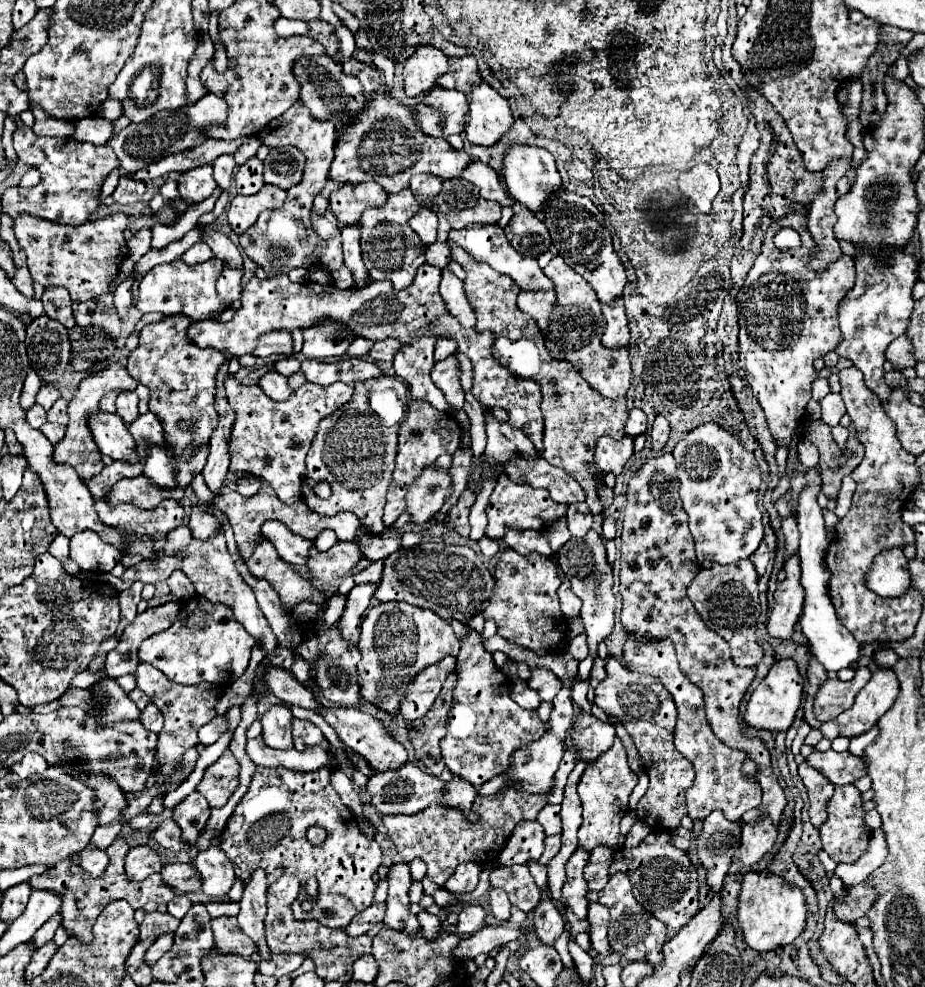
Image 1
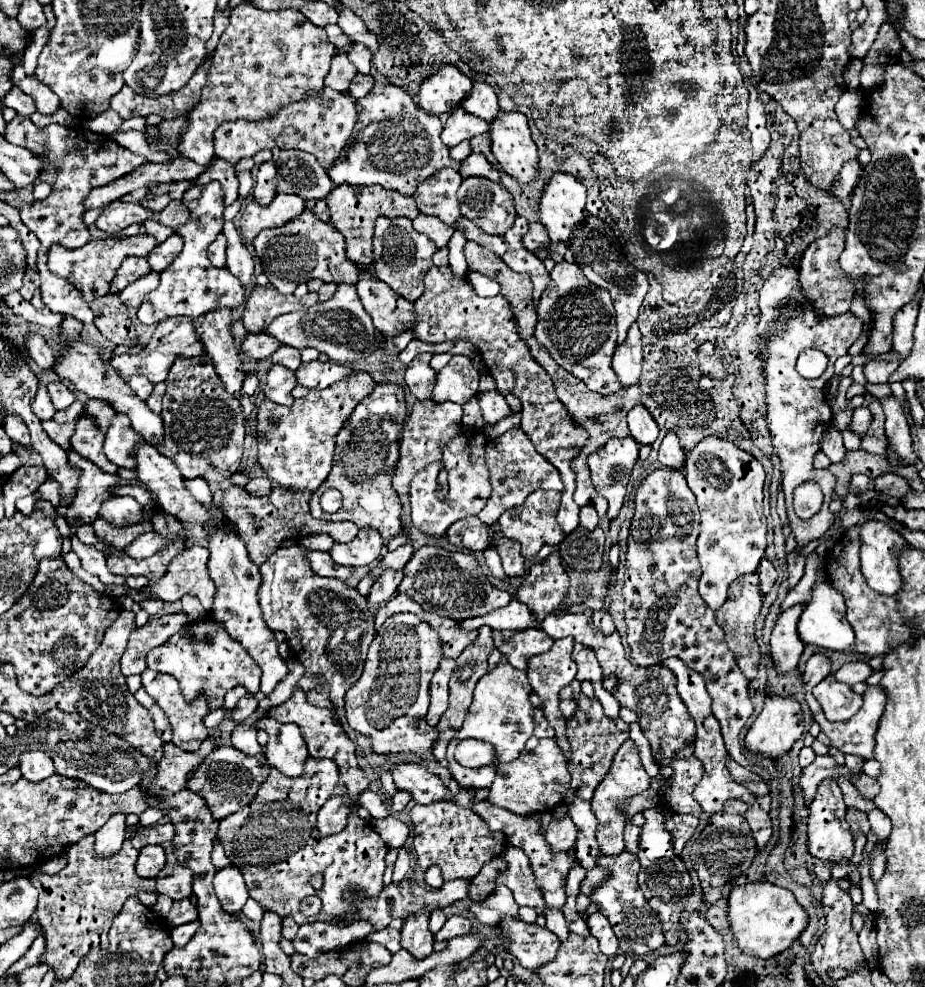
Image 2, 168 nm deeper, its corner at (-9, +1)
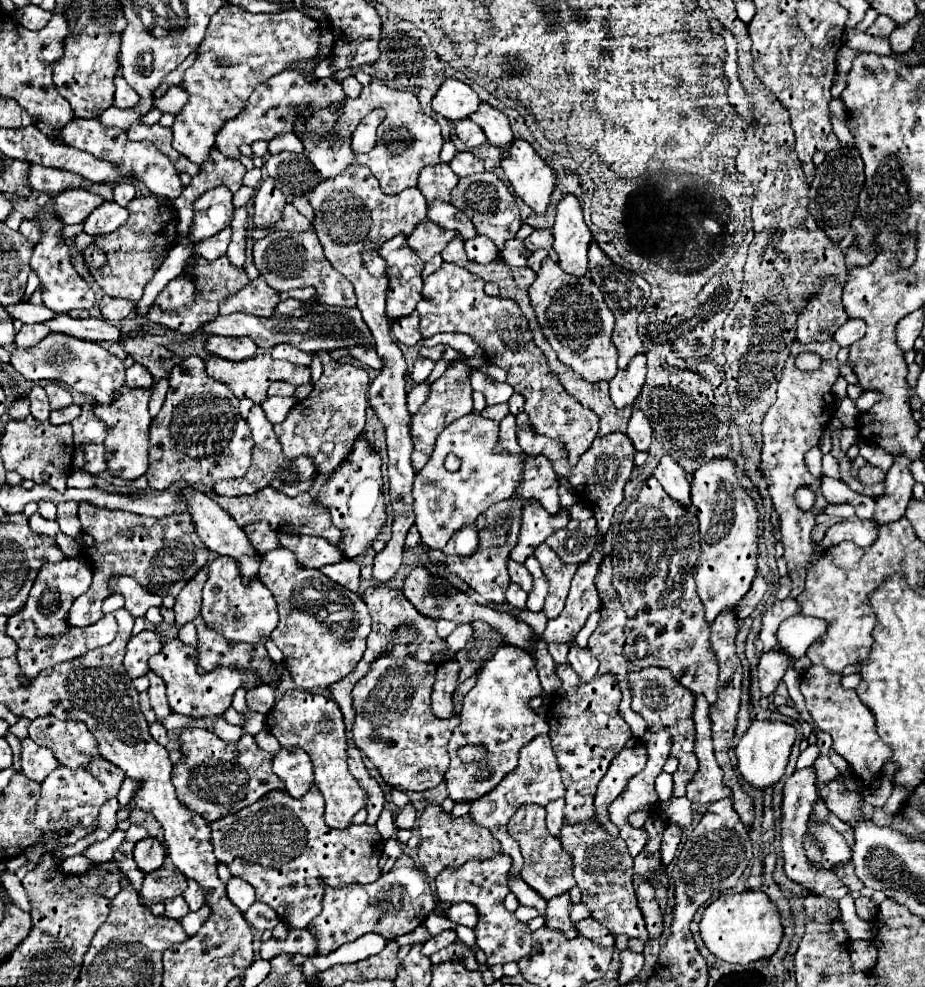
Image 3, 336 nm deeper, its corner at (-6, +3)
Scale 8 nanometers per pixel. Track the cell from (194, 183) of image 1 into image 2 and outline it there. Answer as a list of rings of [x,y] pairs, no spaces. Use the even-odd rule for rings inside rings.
[[[220,182],[188,188],[184,192],[182,204],[190,210],[190,220],[176,228],[176,234],[184,240],[184,248],[178,258],[160,274],[160,286],[150,292],[138,308],[138,320],[142,324],[158,324],[172,316],[198,318],[210,310],[238,308],[244,302],[244,286],[240,280],[236,280],[226,268],[214,268],[206,256],[206,248],[222,232],[224,224],[224,192]]]

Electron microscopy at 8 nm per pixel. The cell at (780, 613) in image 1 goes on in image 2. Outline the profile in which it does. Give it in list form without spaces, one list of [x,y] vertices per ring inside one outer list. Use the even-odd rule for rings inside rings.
[[[792,606],[784,614],[780,614],[772,636],[770,636],[770,656],[778,670],[778,674],[788,674],[798,666],[800,654],[804,650],[804,644],[800,642],[796,624],[802,614],[802,606]]]

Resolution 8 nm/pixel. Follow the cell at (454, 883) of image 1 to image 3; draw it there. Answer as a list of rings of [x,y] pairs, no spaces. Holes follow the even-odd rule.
[[[403,854],[377,882],[371,884],[347,884],[343,888],[327,888],[323,910],[315,916],[309,930],[317,938],[319,954],[333,952],[345,942],[353,942],[367,932],[375,932],[393,940],[399,934],[407,934],[413,928],[421,926],[425,918],[437,910],[437,900],[431,892],[426,874],[415,866],[414,861]]]

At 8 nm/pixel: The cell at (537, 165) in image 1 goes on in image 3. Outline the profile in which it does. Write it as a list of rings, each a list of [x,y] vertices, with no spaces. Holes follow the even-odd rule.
[[[565,194],[555,210],[553,222],[553,250],[559,256],[559,266],[573,274],[585,276],[587,272],[587,248],[593,240],[587,224],[583,222],[581,202],[573,194]]]

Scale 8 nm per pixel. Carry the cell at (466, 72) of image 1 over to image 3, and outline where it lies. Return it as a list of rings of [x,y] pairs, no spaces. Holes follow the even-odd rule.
[[[481,102],[479,110],[473,112],[469,118],[475,124],[479,124],[483,128],[487,140],[493,142],[495,146],[499,146],[503,152],[513,142],[513,132],[511,132],[511,126],[509,126],[509,118],[501,110],[493,108],[489,102]]]

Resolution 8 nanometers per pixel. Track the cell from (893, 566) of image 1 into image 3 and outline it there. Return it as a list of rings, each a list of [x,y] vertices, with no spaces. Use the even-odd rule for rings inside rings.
[[[851,516],[851,518],[845,518],[845,520],[833,524],[827,530],[827,534],[819,546],[823,550],[827,550],[829,546],[835,546],[843,541],[851,541],[855,542],[859,548],[869,548],[877,540],[877,534],[879,534],[877,522]]]

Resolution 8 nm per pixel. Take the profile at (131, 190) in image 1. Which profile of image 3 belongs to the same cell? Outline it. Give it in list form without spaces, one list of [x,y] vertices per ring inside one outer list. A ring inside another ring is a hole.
[[[119,184],[113,188],[113,194],[115,194],[115,202],[119,206],[127,206],[127,202],[137,194],[137,190],[133,184]]]

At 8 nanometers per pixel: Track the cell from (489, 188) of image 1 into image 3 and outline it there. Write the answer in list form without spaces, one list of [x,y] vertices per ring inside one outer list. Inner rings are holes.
[[[459,152],[451,162],[449,162],[451,170],[463,178],[463,176],[471,176],[471,174],[477,174],[477,172],[483,172],[483,160],[477,158],[473,152]]]

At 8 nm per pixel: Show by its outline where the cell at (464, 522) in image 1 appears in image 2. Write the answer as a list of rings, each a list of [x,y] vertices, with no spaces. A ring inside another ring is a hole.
[[[468,516],[468,518],[452,524],[446,532],[446,538],[452,546],[468,548],[470,552],[480,552],[490,546],[488,526],[484,526],[476,516]]]

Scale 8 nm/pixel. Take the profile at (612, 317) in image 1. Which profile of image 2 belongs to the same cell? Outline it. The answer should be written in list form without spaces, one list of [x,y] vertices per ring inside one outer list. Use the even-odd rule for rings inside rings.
[[[634,324],[628,332],[628,340],[616,348],[614,372],[622,382],[622,388],[634,386],[642,374],[642,334]]]

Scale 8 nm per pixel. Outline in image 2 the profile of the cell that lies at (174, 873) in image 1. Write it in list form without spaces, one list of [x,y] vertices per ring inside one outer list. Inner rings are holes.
[[[166,864],[156,876],[156,892],[166,894],[172,900],[190,898],[192,894],[192,872],[184,864]]]

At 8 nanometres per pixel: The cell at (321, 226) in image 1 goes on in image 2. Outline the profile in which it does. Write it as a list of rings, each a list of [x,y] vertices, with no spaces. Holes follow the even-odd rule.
[[[308,200],[308,202],[306,202],[306,206],[308,206],[308,210],[312,210],[312,212],[314,212],[314,216],[316,216],[316,218],[320,218],[322,222],[330,222],[328,206],[326,206],[326,202],[324,202],[324,200]]]

